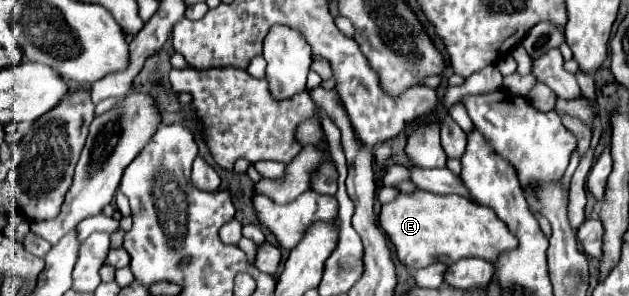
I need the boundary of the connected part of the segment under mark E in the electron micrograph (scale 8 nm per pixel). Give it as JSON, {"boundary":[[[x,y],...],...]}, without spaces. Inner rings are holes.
{"boundary":[[[416,191],[412,195],[400,193],[392,203],[382,205],[380,227],[384,229],[384,233],[392,241],[398,259],[408,269],[414,269],[414,271],[422,269],[422,267],[428,267],[432,263],[452,265],[452,263],[456,263],[460,259],[466,259],[466,257],[480,257],[484,261],[496,263],[498,257],[504,251],[510,251],[510,249],[518,247],[518,239],[492,213],[492,209],[488,209],[484,205],[478,205],[478,203],[474,203],[470,199],[464,199],[460,195],[434,195],[434,193],[428,193],[428,191]]]}

